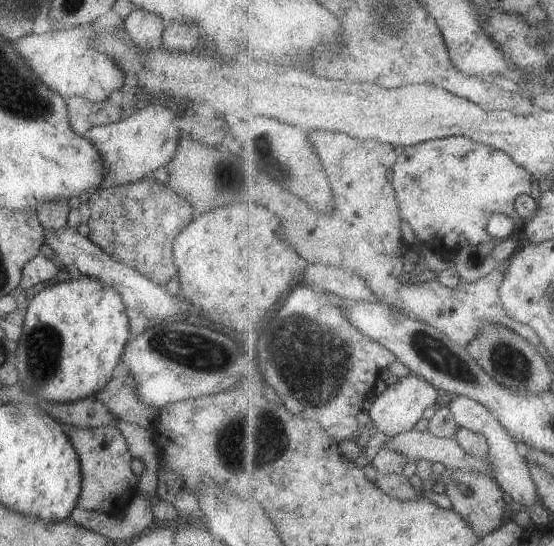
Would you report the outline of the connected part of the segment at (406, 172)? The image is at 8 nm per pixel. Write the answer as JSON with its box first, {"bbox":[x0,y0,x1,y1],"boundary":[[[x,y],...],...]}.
{"bbox":[392,136,533,257],"boundary":[[[453,136],[450,138],[439,138],[429,140],[414,146],[404,148],[398,154],[398,160],[392,167],[393,185],[395,185],[398,206],[403,221],[413,229],[418,243],[427,245],[434,253],[441,257],[447,253],[451,257],[461,248],[489,243],[492,240],[488,232],[487,223],[493,213],[505,213],[512,217],[517,224],[522,224],[517,219],[515,201],[521,195],[531,195],[533,192],[533,179],[529,181],[527,169],[511,161],[511,157],[499,149],[485,147],[475,143],[467,136]]]}

